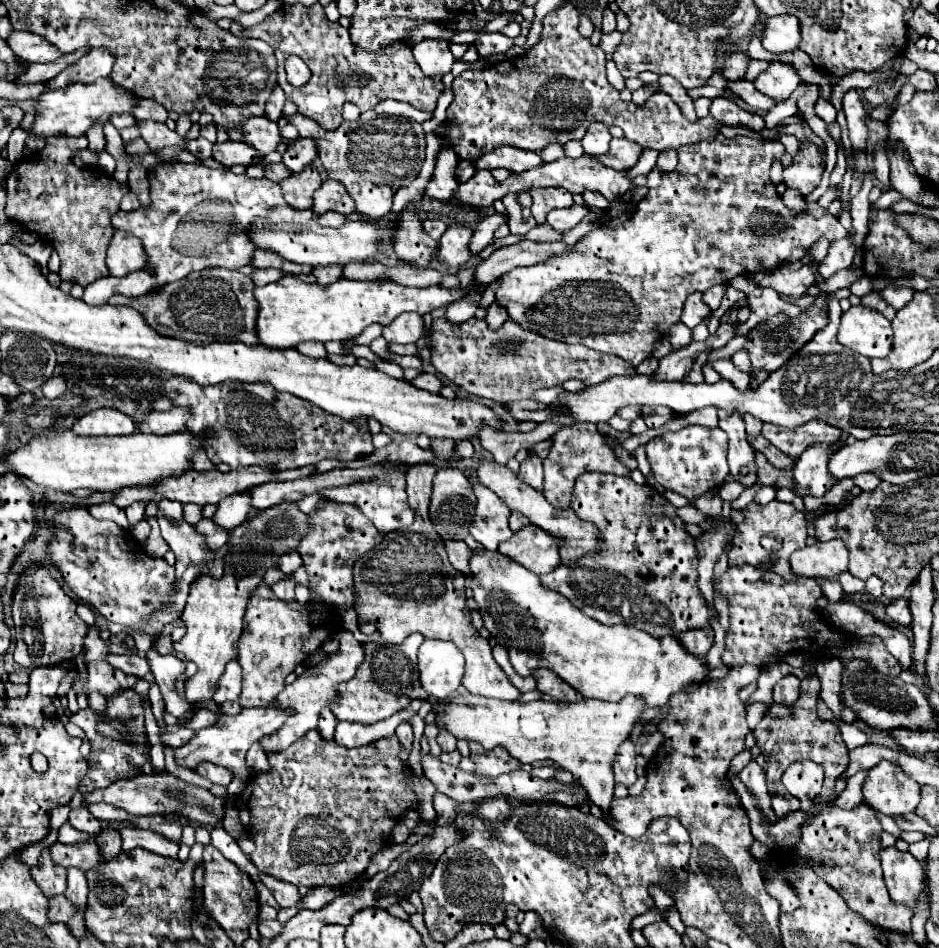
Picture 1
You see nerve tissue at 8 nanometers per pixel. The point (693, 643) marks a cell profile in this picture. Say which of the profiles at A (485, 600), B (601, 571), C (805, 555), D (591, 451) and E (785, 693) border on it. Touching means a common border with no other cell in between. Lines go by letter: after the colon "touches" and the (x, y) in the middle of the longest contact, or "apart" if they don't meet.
A: touches (687, 651)
B: touches (692, 629)
C: apart
D: apart
E: apart

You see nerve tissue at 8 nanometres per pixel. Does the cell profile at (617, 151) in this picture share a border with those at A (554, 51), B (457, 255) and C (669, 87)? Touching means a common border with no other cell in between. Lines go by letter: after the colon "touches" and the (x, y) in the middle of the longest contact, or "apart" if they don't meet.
A: touches (635, 140)
B: apart
C: apart

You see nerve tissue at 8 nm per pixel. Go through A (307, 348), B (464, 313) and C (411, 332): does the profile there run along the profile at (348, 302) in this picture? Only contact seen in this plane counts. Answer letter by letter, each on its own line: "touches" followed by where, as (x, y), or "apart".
A: touches (309, 340)
B: touches (463, 295)
C: touches (404, 312)

